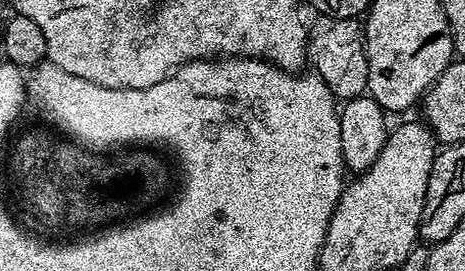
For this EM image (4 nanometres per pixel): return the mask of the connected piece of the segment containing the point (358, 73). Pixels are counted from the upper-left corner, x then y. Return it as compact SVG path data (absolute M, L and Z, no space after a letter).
M320 17L311 26L307 40L307 56L311 68L333 91L337 100L347 101L366 93L368 61L365 26L357 18Z

